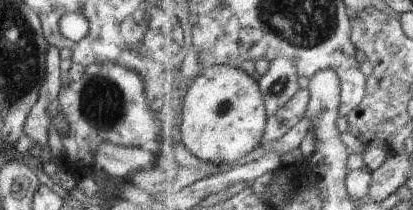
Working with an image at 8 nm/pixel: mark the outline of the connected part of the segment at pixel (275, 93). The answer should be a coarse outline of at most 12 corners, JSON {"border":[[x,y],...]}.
{"border":[[278,57],[258,78],[270,118],[300,91],[296,63]]}

